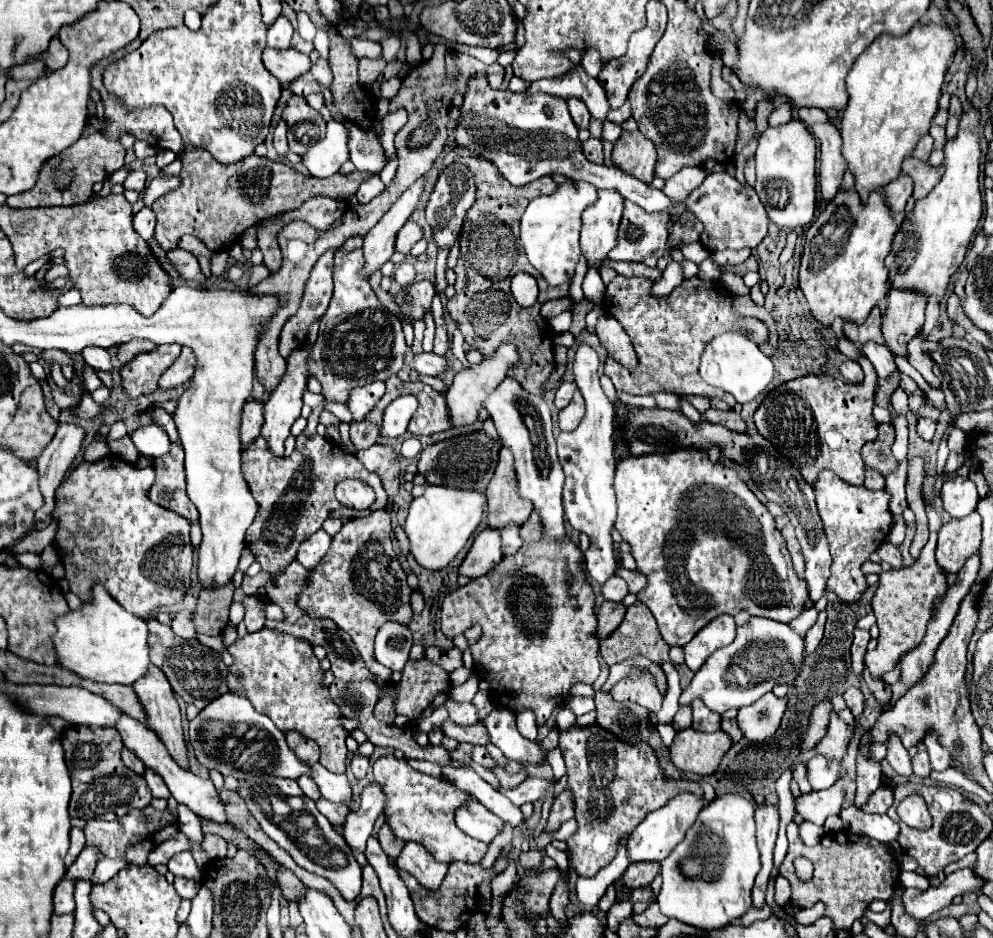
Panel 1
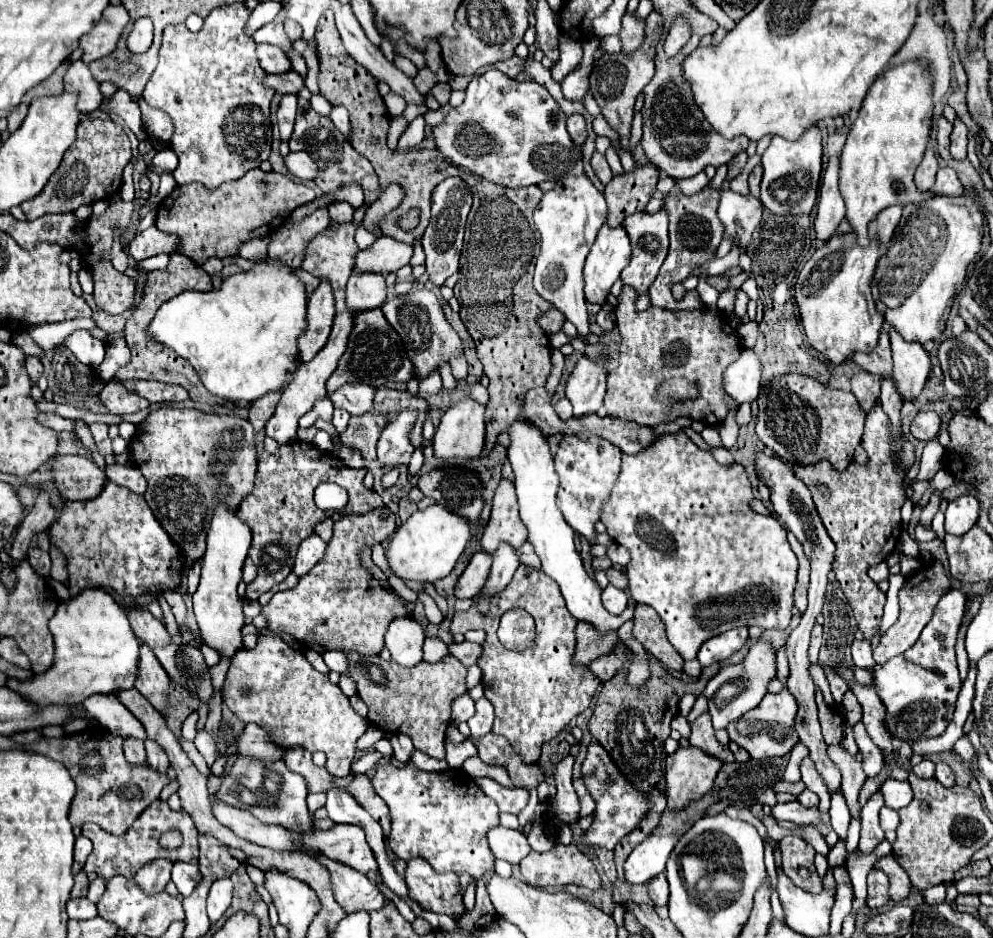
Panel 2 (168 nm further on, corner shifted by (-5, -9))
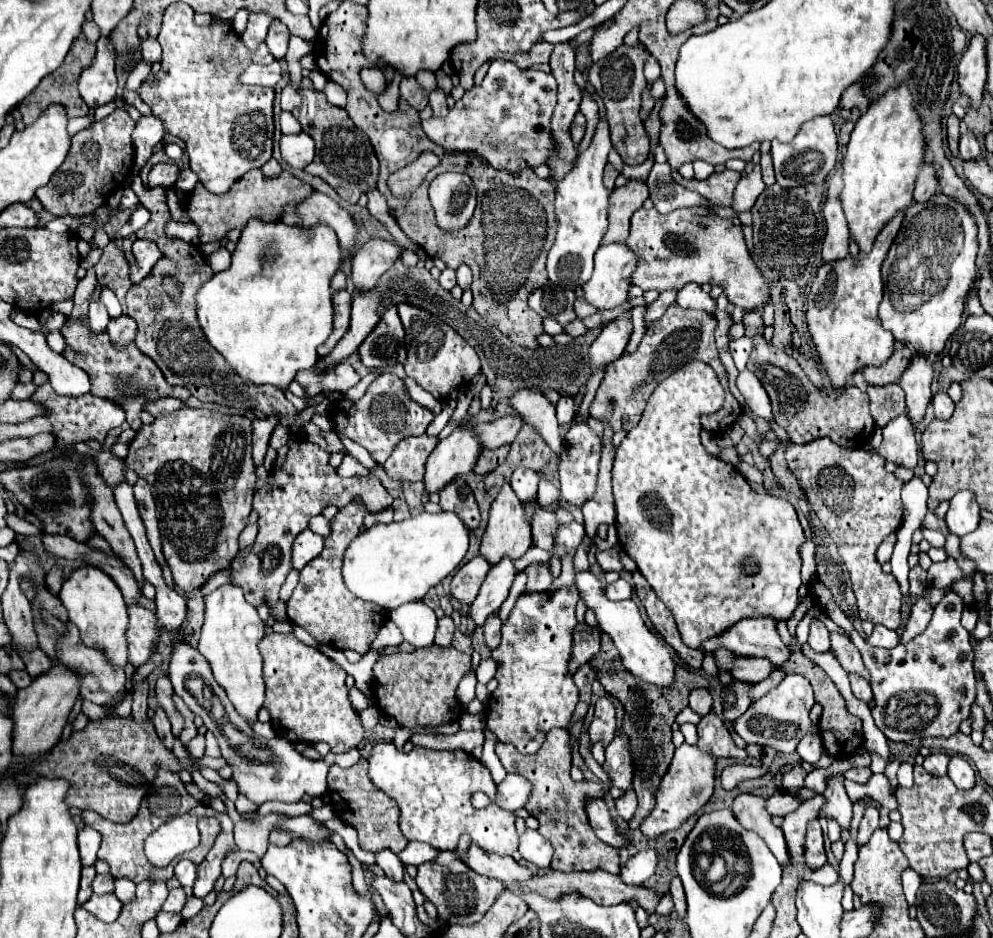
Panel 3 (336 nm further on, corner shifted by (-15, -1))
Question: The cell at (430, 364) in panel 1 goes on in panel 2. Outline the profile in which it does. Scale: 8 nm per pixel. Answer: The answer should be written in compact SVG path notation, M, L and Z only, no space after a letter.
M457 382L457 388L459 390L467 390L471 394L473 400L477 402L483 402L483 406L489 404L489 392L483 384L469 384L469 382Z

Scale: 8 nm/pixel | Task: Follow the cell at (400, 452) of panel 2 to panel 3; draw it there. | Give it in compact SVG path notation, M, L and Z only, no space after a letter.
M429 434L403 438L383 464L387 474L397 480L421 480L425 474L425 462L437 442L439 438Z

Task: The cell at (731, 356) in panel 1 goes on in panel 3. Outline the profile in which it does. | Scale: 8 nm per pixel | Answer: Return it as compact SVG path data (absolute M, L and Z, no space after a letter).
M743 370L737 376L737 388L743 394L747 406L761 418L771 418L771 404L769 404L769 396L763 388L763 384L759 382L759 378L755 376L755 372L751 370Z

